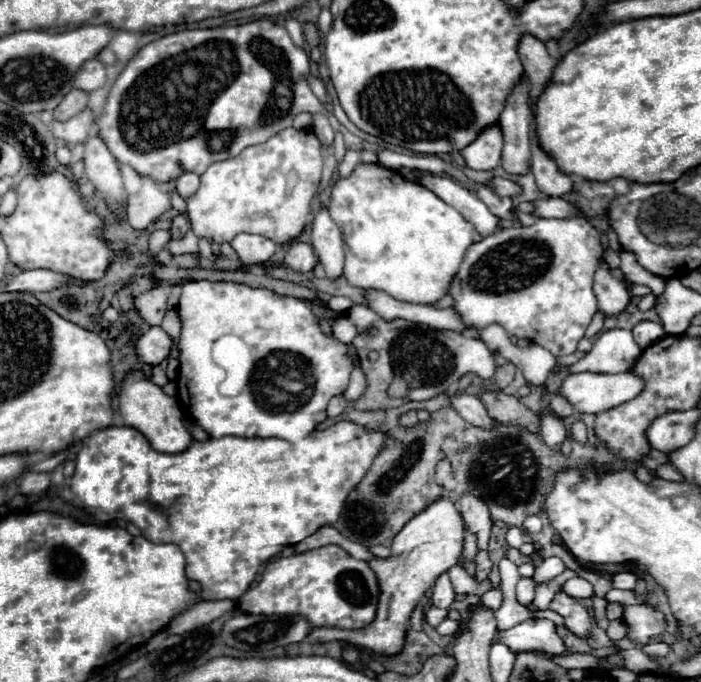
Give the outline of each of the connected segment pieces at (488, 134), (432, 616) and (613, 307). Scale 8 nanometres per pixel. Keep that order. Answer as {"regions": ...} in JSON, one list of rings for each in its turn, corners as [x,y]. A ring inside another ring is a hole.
{"regions":[[[[497,124],[483,128],[483,132],[461,150],[465,164],[473,170],[493,170],[501,162],[503,136]]],[[[431,606],[431,608],[429,608],[429,612],[425,614],[425,620],[427,620],[433,628],[437,628],[437,626],[447,618],[447,614],[449,614],[449,610],[441,610],[441,608]]],[[[597,268],[595,272],[595,296],[599,300],[599,310],[603,310],[607,316],[619,316],[631,300],[629,290],[621,280],[613,278],[607,268]]]]}

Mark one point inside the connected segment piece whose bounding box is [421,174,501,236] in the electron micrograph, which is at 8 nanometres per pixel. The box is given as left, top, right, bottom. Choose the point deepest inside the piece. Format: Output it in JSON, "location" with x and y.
{"location":[455,195]}

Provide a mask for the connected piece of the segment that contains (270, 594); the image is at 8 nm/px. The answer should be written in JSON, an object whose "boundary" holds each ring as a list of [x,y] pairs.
{"boundary":[[[329,544],[317,550],[309,550],[303,554],[293,554],[289,558],[271,560],[265,566],[261,582],[247,590],[239,600],[237,608],[247,614],[289,614],[289,616],[303,616],[311,626],[325,626],[325,628],[341,628],[341,630],[361,630],[375,620],[377,602],[379,602],[379,582],[375,572],[365,560],[355,560],[349,556],[341,546]]]}

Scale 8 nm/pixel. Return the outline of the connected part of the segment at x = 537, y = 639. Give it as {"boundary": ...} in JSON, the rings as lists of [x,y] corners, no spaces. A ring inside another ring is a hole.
{"boundary":[[[531,618],[507,632],[497,632],[495,642],[507,644],[513,652],[539,650],[549,656],[561,656],[567,652],[565,640],[557,632],[557,626],[543,618]]]}

